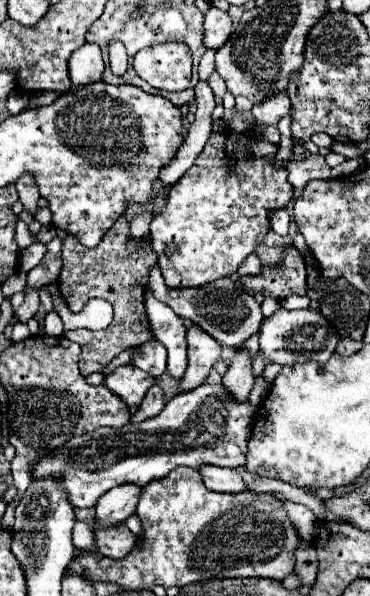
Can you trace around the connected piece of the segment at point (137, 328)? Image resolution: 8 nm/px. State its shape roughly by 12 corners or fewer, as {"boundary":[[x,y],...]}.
{"boundary":[[123,218],[87,248],[67,234],[57,286],[71,312],[105,298],[113,322],[65,332],[83,376],[151,336],[155,252],[125,248]]}

